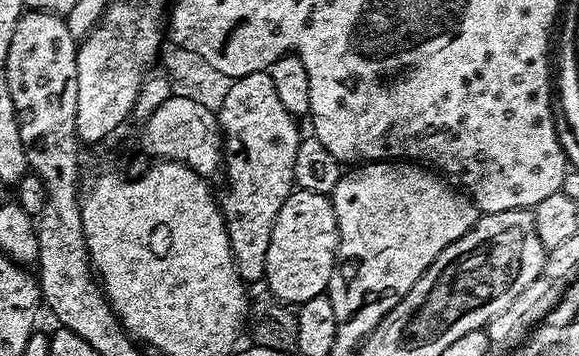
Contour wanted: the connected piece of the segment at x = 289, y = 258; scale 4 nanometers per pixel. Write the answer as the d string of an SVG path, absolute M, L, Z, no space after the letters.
M292 190L291 196L281 205L277 221L273 225L273 237L269 241L269 257L265 283L271 286L270 294L288 304L298 305L324 294L331 287L331 275L337 270L339 253L339 222L330 198L321 193Z

